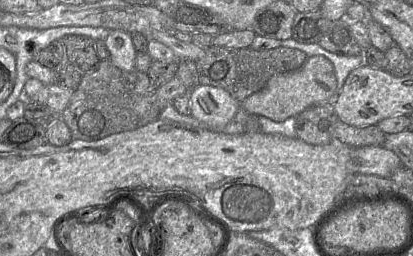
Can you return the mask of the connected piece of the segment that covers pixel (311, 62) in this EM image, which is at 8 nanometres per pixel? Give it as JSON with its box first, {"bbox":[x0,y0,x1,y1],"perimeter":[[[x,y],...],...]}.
{"bbox":[241,55,337,122],"perimeter":[[[314,55],[308,57],[300,68],[273,76],[261,90],[247,97],[241,103],[241,108],[249,114],[282,122],[311,106],[333,102],[336,96],[337,78],[333,64],[322,55]]]}

